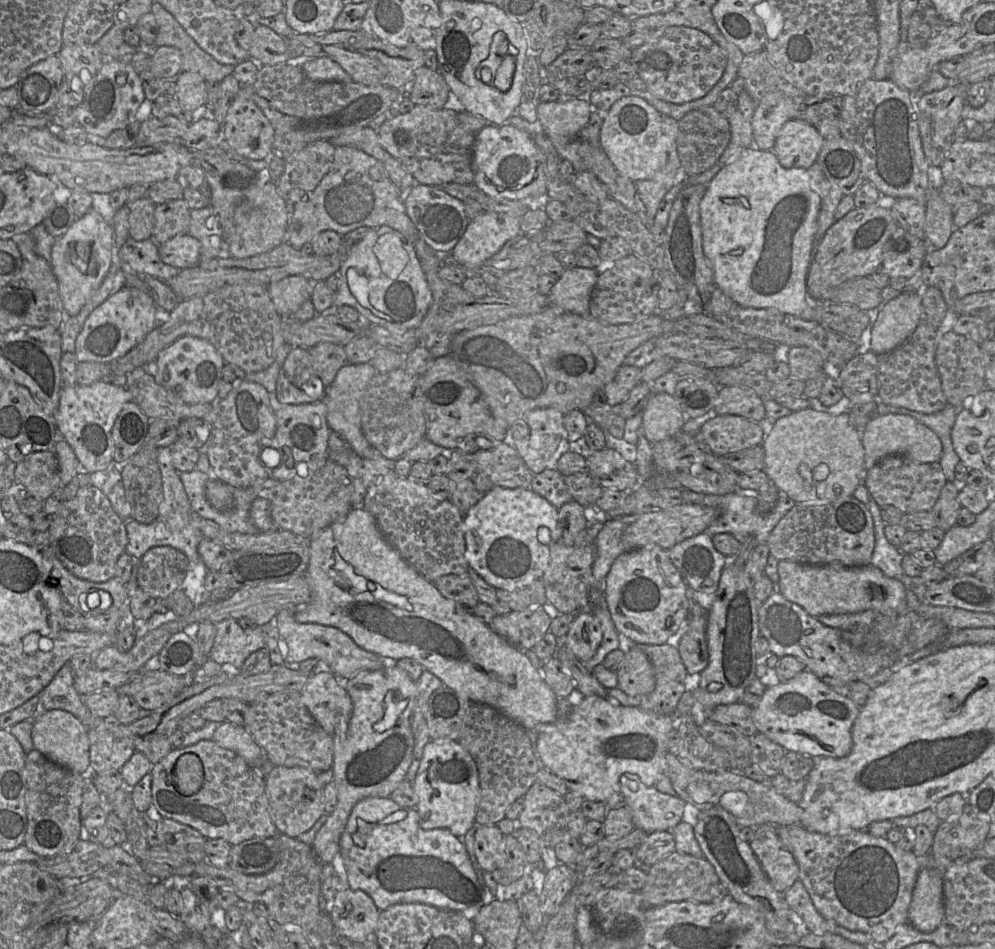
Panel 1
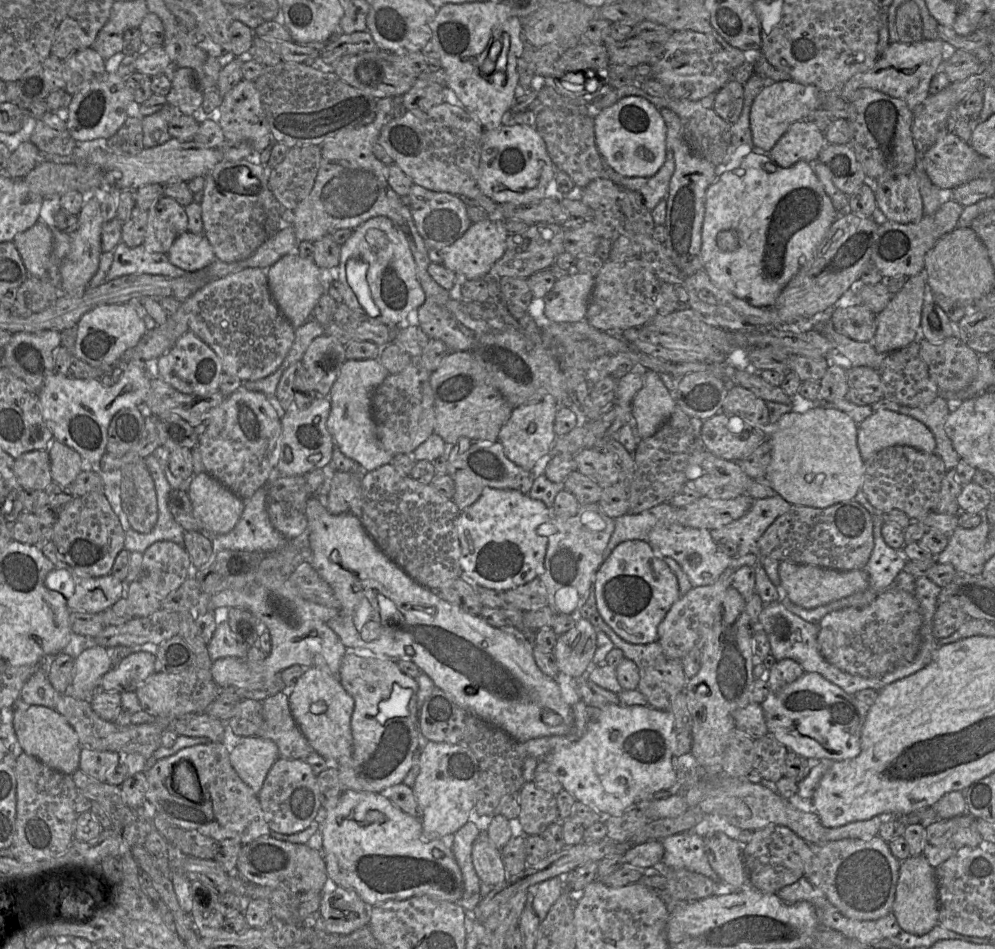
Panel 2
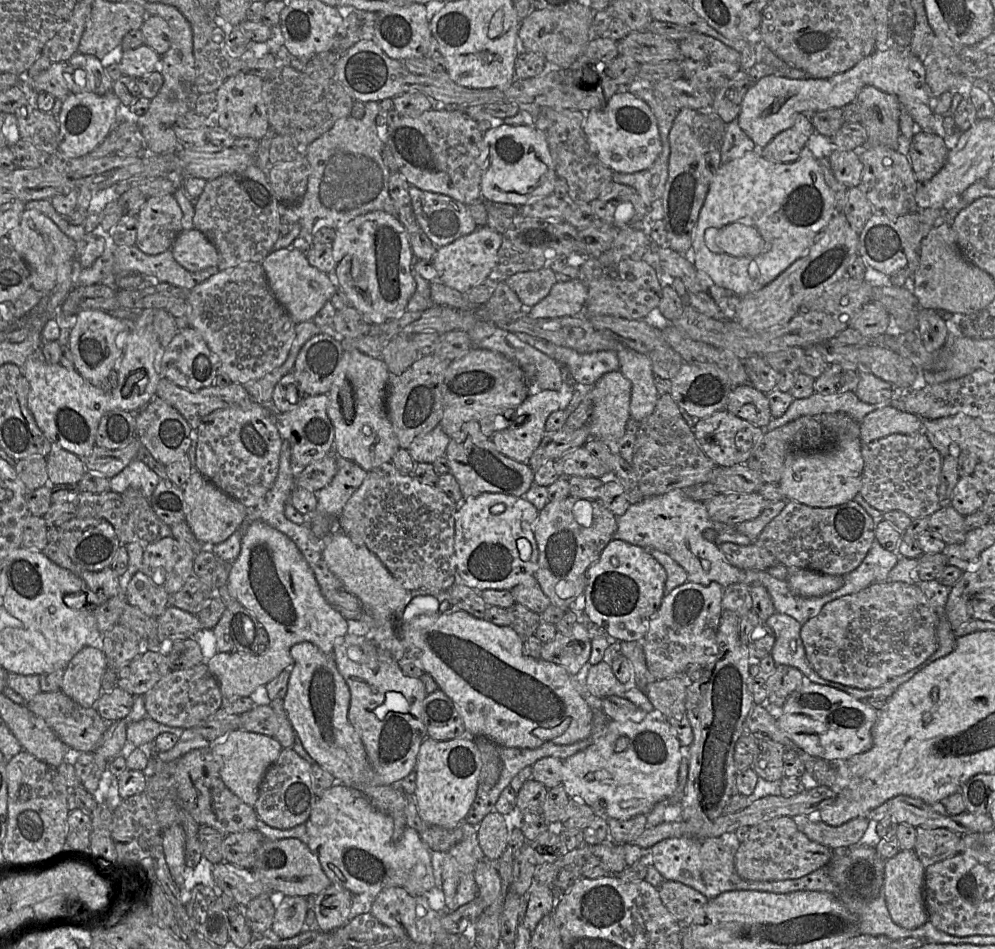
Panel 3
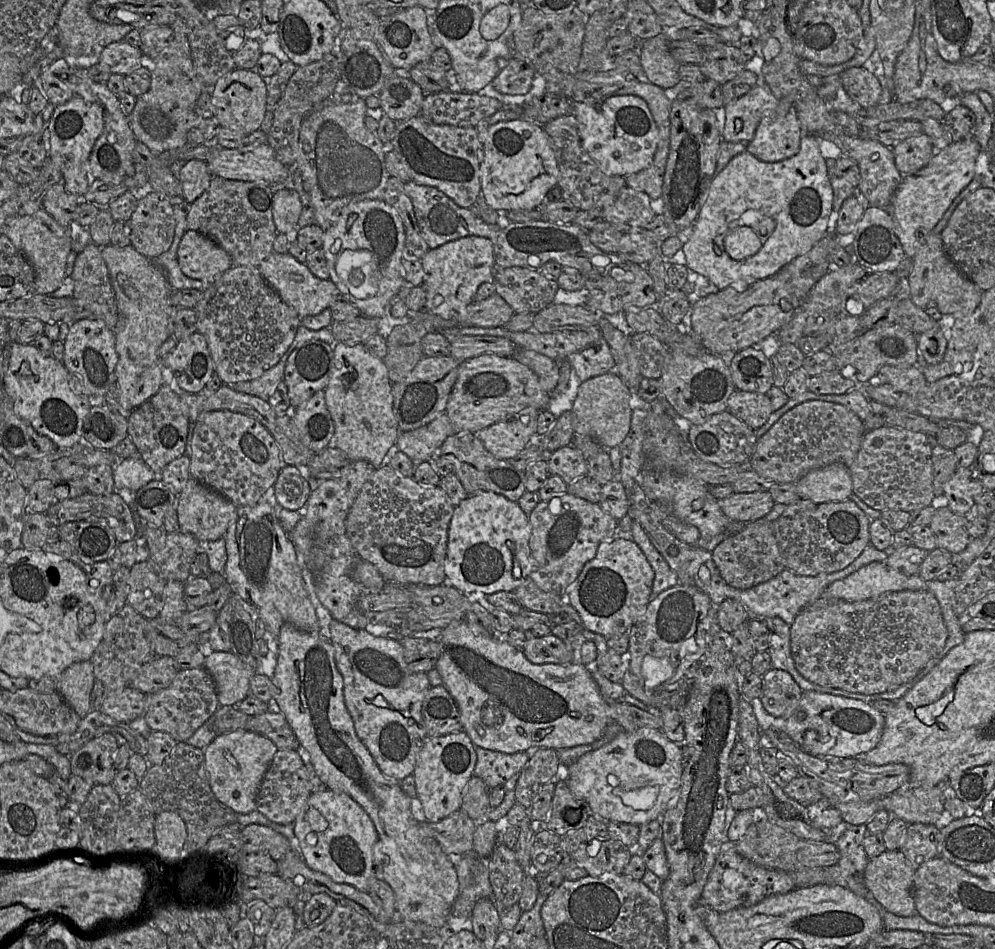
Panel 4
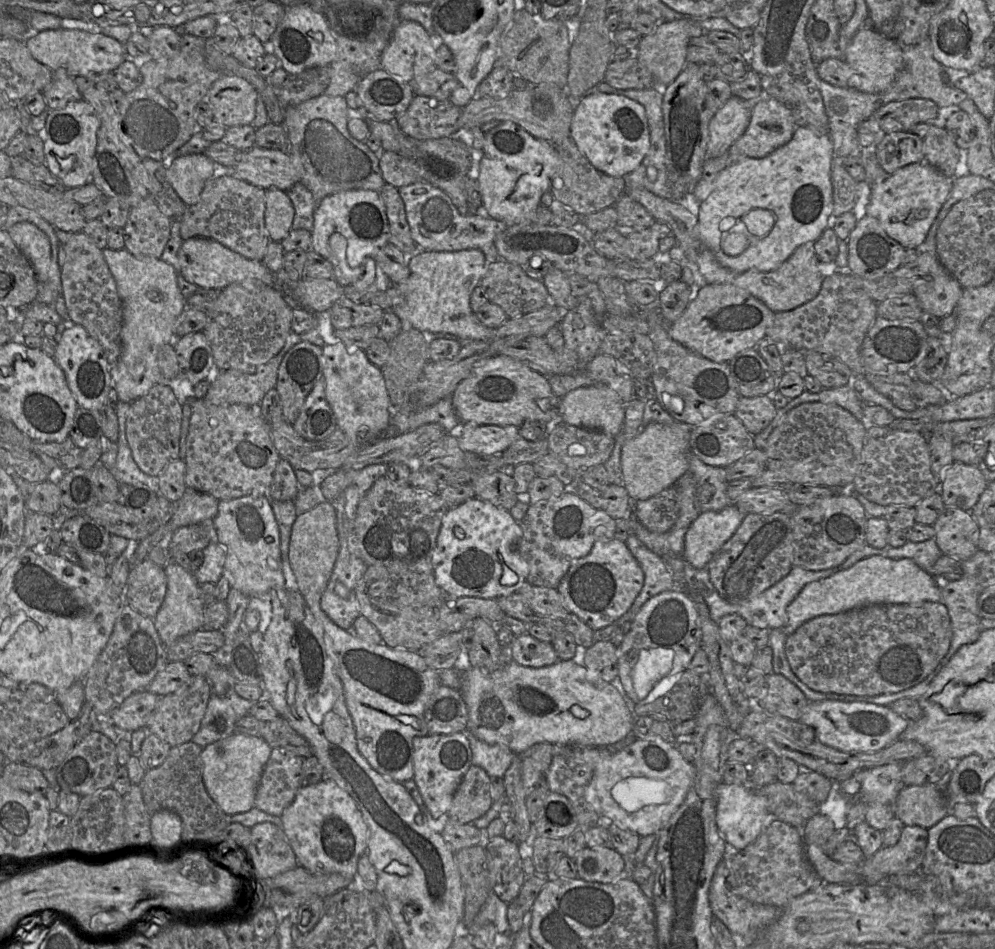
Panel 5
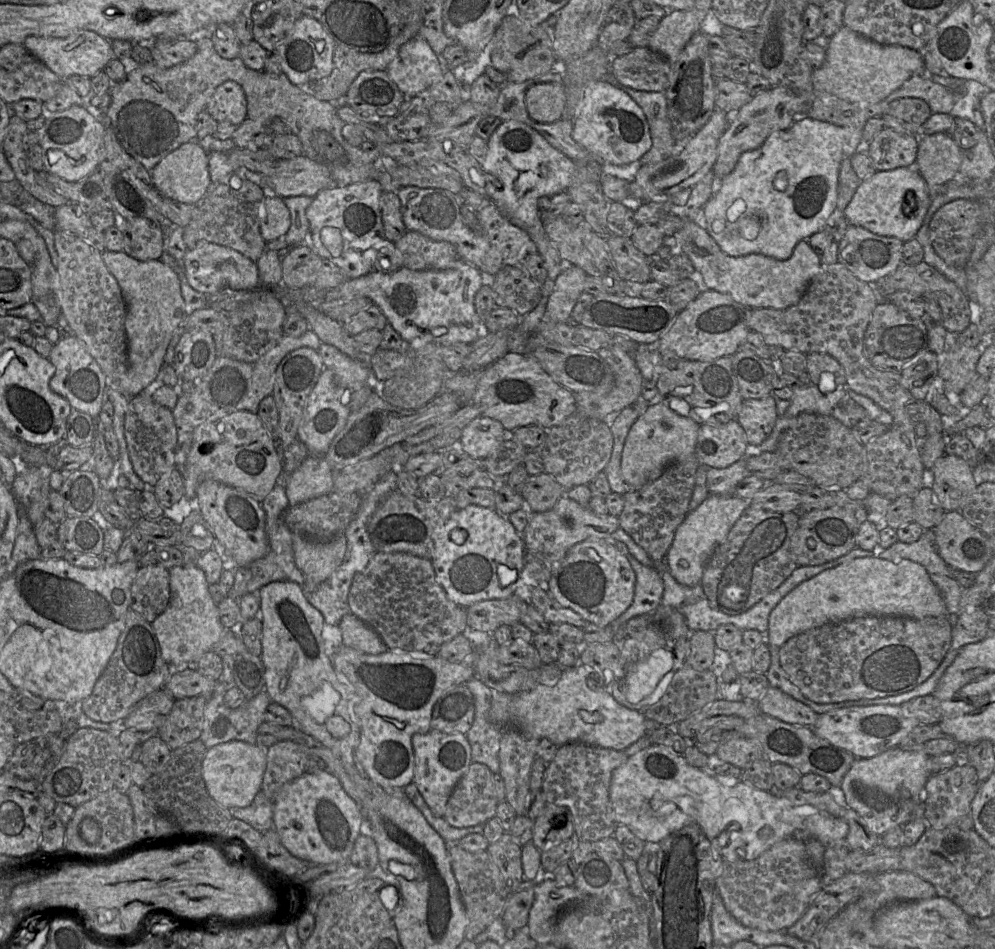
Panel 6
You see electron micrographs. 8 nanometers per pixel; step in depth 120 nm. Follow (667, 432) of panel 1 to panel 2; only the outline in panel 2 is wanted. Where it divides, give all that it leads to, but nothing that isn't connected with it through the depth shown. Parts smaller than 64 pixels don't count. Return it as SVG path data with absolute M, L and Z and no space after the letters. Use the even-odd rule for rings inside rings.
M646 370L643 385L632 402L632 416L641 439L654 435L677 405L659 374Z

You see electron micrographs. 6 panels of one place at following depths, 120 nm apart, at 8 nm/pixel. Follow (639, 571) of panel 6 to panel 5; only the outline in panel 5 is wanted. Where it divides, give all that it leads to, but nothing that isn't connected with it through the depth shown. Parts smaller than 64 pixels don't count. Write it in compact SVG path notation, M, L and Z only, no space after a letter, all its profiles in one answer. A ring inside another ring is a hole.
M629 534L625 543L644 572L643 588L630 609L616 622L594 631L594 643L610 641L618 627L627 621L632 622L641 607L650 598L665 591L675 590L673 576L660 556L648 549L634 534Z

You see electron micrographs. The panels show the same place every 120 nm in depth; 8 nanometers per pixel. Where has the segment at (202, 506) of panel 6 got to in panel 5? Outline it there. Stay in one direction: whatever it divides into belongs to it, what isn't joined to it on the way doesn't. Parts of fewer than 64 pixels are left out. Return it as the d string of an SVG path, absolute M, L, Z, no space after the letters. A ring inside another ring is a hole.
M267 496L219 501L212 526L216 542L225 549L224 568L234 577L234 588L249 597L266 596L271 590L286 589L280 533Z

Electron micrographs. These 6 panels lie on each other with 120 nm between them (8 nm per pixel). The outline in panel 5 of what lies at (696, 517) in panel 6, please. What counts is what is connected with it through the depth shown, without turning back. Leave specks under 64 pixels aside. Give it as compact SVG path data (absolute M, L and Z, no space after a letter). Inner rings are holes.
M734 503L720 511L699 513L685 534L682 558L696 569L706 568L713 555L733 536L745 515Z

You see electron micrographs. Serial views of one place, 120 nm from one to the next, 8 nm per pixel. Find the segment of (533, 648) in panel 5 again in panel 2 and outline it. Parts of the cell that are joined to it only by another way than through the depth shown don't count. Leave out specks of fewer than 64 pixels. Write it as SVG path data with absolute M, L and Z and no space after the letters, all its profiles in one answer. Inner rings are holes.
M576 617L573 628L558 636L553 654L559 672L576 679L586 671L597 648L596 630L588 620Z

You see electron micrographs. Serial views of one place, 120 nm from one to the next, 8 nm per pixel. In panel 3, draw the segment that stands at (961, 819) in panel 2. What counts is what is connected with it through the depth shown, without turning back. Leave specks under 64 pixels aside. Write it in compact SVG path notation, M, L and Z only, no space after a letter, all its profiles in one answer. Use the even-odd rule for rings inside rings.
M946 828L915 829L913 851L925 868L959 853L960 834Z

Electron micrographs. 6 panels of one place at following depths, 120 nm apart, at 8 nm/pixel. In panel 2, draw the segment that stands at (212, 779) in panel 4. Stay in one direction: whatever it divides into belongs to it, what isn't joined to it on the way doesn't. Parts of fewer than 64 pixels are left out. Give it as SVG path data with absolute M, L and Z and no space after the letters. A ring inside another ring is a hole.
M259 736L233 738L228 743L232 767L258 795L270 768L280 757L277 745Z

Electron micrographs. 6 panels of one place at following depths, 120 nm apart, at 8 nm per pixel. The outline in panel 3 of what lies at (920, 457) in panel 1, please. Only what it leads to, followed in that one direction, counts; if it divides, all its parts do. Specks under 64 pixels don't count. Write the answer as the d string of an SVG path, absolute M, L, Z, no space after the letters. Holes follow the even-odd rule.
M885 406L867 414L860 423L861 444L890 434L914 434L923 432L922 420L911 413Z

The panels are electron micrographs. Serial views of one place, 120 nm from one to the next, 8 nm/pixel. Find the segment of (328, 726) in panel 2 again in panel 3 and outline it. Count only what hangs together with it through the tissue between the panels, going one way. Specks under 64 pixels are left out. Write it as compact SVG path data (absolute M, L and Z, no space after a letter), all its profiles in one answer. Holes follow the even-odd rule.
M300 642L290 649L294 664L283 698L287 717L303 747L314 761L331 773L337 783L360 791L381 812L389 815L399 835L406 826L406 794L398 786L385 785L373 772L356 728L348 719L350 690L339 673L333 655L323 653L311 642Z

